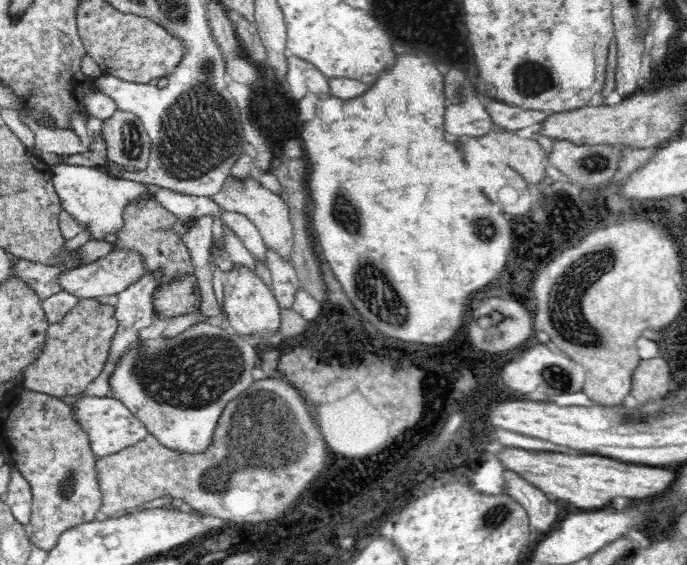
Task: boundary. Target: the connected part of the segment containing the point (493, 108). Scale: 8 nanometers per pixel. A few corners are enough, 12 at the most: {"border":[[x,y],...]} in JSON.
{"border":[[494,99],[484,108],[493,124],[513,132],[549,115]]}

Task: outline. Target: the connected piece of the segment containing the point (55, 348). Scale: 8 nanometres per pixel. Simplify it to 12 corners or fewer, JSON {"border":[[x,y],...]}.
{"border":[[79,298],[22,383],[58,398],[102,372],[112,305]]}

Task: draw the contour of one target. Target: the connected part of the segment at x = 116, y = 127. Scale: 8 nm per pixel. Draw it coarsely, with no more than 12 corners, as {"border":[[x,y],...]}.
{"border":[[140,117],[103,120],[108,178],[146,168],[152,143]]}

